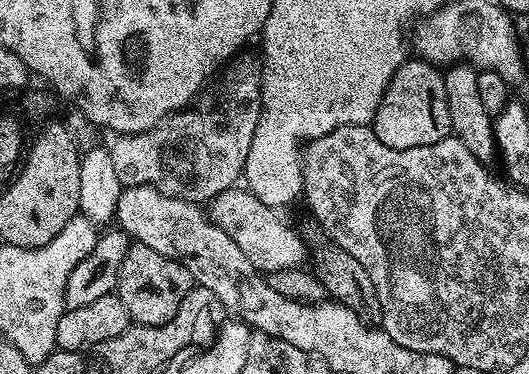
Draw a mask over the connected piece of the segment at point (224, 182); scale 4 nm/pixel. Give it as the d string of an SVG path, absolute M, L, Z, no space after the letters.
M242 53L232 64L226 65L220 77L212 83L214 86L213 95L209 98L209 110L179 110L156 126L152 126L150 130L138 134L122 134L112 139L113 146L110 145L107 151L122 187L150 186L167 197L205 204L242 181L247 164L247 152L251 152L251 136L255 136L255 128L261 115L262 60L260 53L244 54Z

